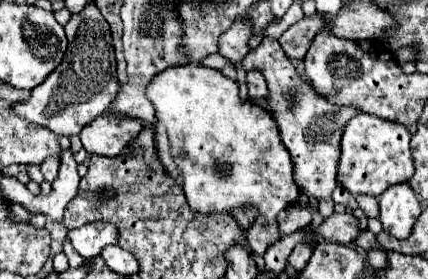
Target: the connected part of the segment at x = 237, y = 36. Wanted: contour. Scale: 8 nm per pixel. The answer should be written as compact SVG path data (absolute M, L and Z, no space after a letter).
M236 23L232 25L218 41L218 53L232 61L234 65L240 65L244 55L250 51L248 49L248 39L250 39L250 25L248 23Z

